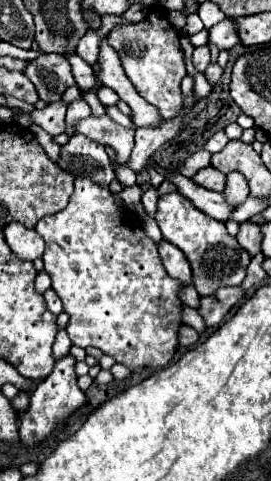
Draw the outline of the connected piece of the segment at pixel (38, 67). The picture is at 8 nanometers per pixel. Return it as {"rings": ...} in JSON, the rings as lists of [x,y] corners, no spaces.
{"rings":[[[41,54],[37,60],[29,62],[29,66],[23,72],[35,84],[39,98],[45,102],[61,100],[63,92],[75,86],[75,78],[65,56]]]}

